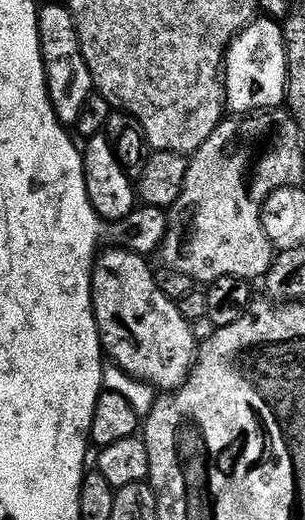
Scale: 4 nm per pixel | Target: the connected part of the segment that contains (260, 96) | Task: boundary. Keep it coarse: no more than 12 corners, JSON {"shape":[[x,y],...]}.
{"shape":[[275,20],[236,34],[224,58],[236,115],[285,104],[288,46]]}

